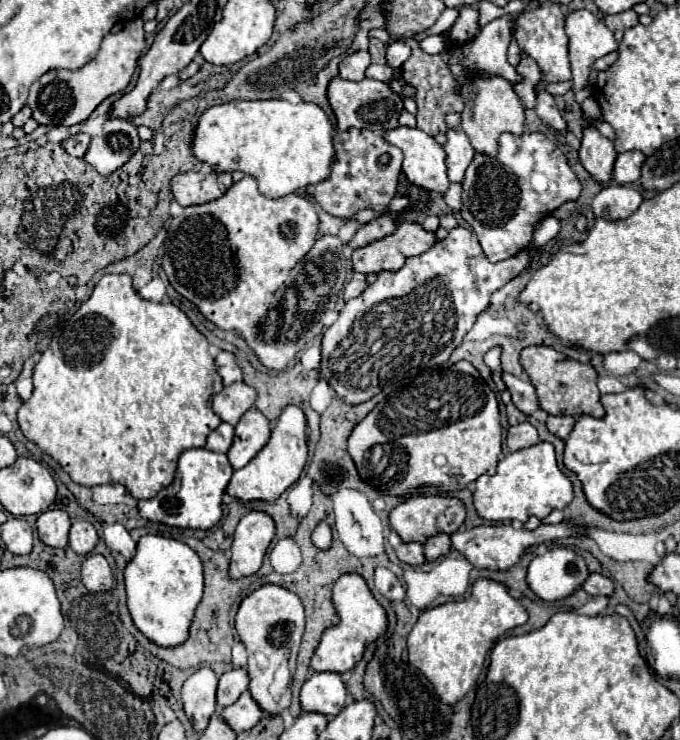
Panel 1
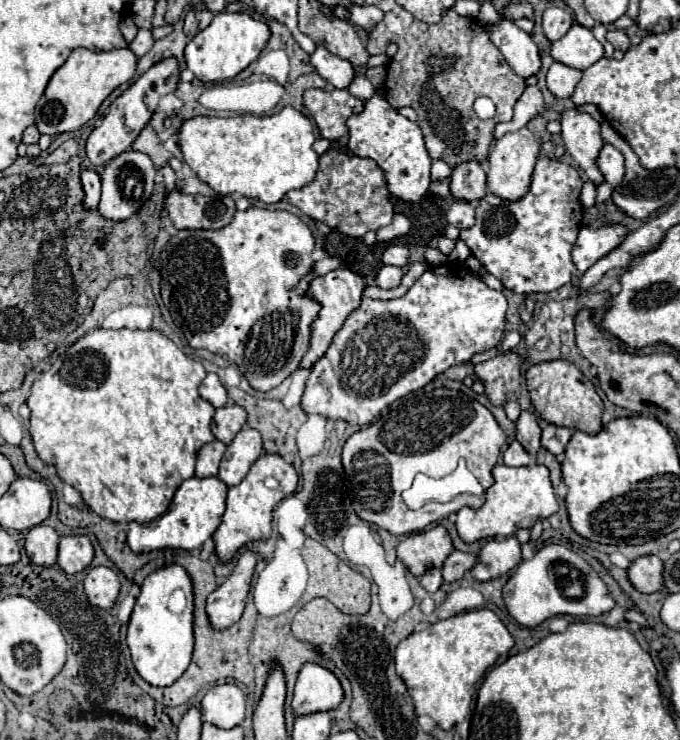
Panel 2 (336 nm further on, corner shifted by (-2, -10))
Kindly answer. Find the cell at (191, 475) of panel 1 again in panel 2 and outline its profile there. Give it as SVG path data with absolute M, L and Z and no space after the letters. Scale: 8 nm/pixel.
M191 477L183 481L171 501L171 507L165 515L159 519L139 525L139 523L129 523L127 527L127 545L135 553L145 553L153 549L185 549L193 551L199 549L219 527L223 511L225 511L225 495L227 495L227 485L217 479L217 477Z

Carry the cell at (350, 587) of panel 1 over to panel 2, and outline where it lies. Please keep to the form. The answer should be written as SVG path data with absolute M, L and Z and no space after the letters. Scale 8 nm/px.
M305 663L297 675L291 711L293 715L311 715L315 711L333 711L343 701L343 689L337 677L315 663Z

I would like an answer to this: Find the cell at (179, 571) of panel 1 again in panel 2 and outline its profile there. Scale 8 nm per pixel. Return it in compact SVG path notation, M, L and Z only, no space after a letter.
M167 565L145 579L133 607L127 645L137 673L149 685L169 687L185 673L193 653L193 589L183 567Z

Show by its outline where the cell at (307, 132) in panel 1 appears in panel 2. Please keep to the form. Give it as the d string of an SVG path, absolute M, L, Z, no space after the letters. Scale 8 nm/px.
M283 107L275 115L237 117L191 117L179 127L179 147L183 161L221 195L237 195L277 203L287 191L299 189L315 179L319 155L311 149L315 141L311 121L293 107Z

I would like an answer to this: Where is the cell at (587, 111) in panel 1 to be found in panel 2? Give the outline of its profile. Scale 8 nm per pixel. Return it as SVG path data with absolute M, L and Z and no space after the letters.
M563 109L561 111L561 139L565 149L571 153L573 161L585 169L587 177L599 185L603 175L595 165L595 159L603 147L599 123L585 111Z

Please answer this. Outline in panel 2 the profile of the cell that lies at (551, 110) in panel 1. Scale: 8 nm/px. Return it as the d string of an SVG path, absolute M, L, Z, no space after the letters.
M499 17L497 23L485 25L485 31L519 77L527 79L539 71L541 61L537 45L533 43L531 35L521 31L511 19Z

